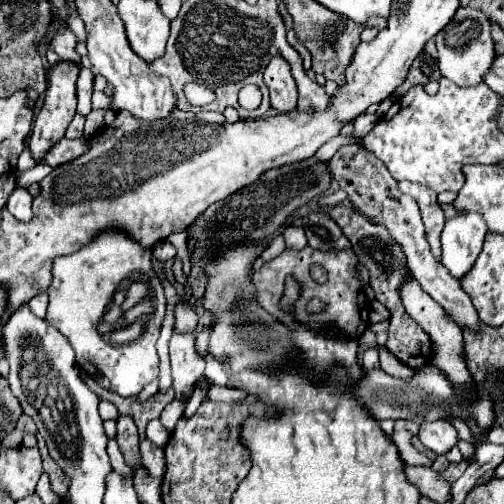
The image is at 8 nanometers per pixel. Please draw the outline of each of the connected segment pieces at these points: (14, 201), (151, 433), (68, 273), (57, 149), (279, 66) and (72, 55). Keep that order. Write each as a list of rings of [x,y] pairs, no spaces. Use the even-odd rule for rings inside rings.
[[[16,186],[8,198],[6,208],[10,210],[12,216],[16,216],[22,222],[28,222],[32,218],[32,196],[26,188]]]
[[[154,419],[146,426],[146,438],[163,448],[169,440],[170,433],[162,426],[158,419]]]
[[[104,230],[90,244],[82,246],[78,252],[68,256],[58,256],[54,260],[54,278],[48,286],[48,312],[46,322],[58,328],[72,344],[76,352],[78,366],[94,378],[102,388],[116,392],[120,396],[138,396],[142,388],[158,378],[158,354],[156,342],[160,336],[160,326],[164,322],[166,298],[164,288],[158,282],[150,266],[150,250],[142,248],[138,242],[122,234],[120,230]],[[132,274],[152,274],[152,294],[154,294],[154,314],[142,336],[130,344],[110,344],[98,334],[98,326],[112,304],[118,286]]]
[[[84,136],[76,140],[62,138],[60,142],[56,142],[56,146],[52,146],[52,150],[48,150],[48,154],[44,156],[44,164],[50,164],[54,168],[54,166],[60,166],[64,162],[78,158],[86,150],[88,150],[88,140]]]
[[[272,58],[272,62],[264,70],[264,82],[270,90],[272,108],[280,112],[290,112],[296,108],[298,90],[290,74],[290,66],[288,62],[284,62],[284,58]]]
[[[54,16],[54,22],[58,24],[56,34],[46,50],[46,58],[52,64],[56,64],[58,60],[72,60],[76,64],[80,64],[80,56],[76,54],[76,36],[72,34],[72,30],[68,28],[66,22],[62,22],[58,16]]]

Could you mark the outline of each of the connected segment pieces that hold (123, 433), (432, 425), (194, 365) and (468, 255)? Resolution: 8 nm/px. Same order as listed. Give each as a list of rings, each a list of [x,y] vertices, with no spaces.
[[[120,414],[116,418],[116,440],[126,458],[126,464],[136,468],[136,464],[140,462],[140,452],[138,452],[140,438],[134,418],[130,414]]]
[[[448,420],[424,422],[418,432],[422,444],[430,448],[434,454],[446,454],[458,442],[458,434]]]
[[[172,336],[170,340],[170,362],[172,362],[172,378],[174,378],[174,394],[176,400],[186,404],[192,396],[196,382],[204,378],[206,360],[194,348],[194,336]]]
[[[458,214],[442,230],[442,264],[452,278],[460,280],[474,266],[488,228],[480,214]]]

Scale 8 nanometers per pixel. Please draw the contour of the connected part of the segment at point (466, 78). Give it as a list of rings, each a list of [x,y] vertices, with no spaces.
[[[460,8],[452,22],[448,22],[448,26],[440,30],[440,34],[436,34],[436,48],[440,56],[438,60],[442,76],[464,88],[478,86],[484,80],[484,74],[488,74],[488,68],[492,68],[492,62],[496,60],[492,24],[484,12],[472,8]]]

